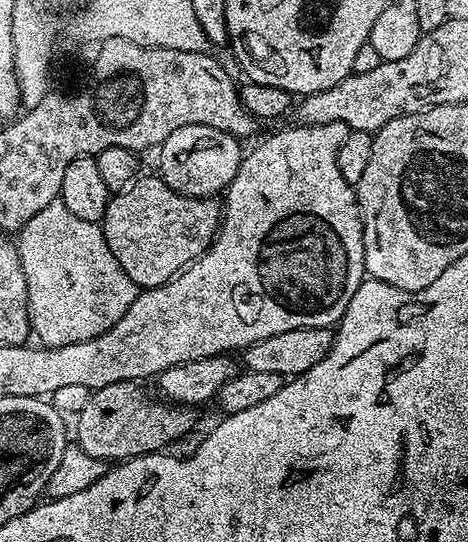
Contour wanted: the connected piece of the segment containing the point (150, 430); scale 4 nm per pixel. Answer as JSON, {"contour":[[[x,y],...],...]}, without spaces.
{"contour":[[[126,380],[113,382],[109,386],[94,389],[88,395],[85,406],[77,414],[79,420],[73,424],[74,439],[98,460],[122,462],[150,452],[161,452],[167,445],[181,438],[197,420],[186,404],[173,404],[166,399],[154,400],[142,392],[138,383]]]}

